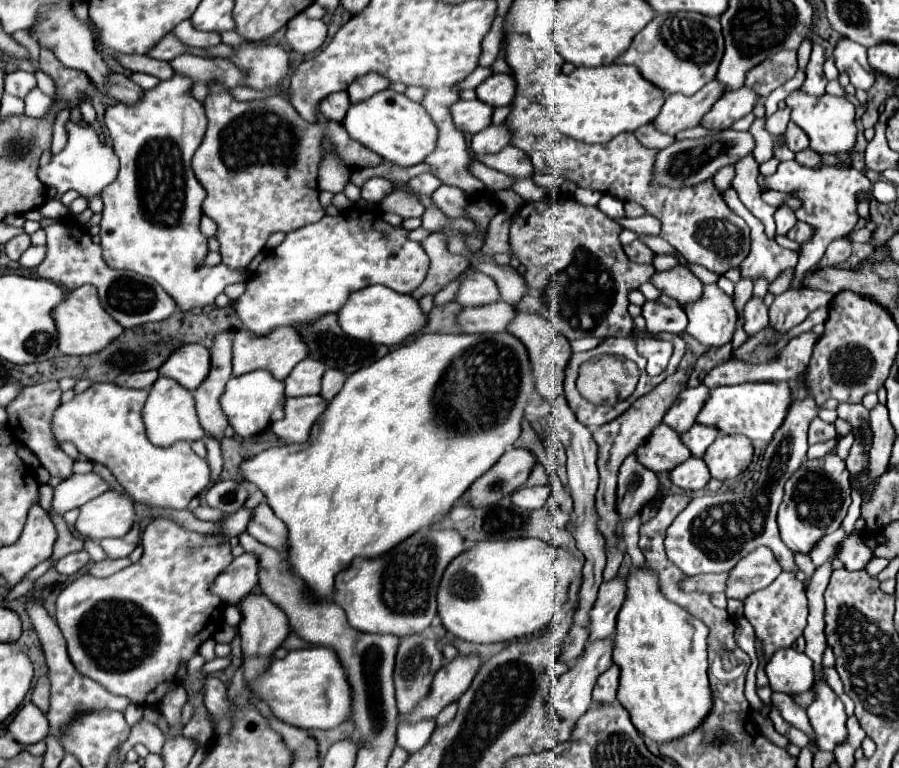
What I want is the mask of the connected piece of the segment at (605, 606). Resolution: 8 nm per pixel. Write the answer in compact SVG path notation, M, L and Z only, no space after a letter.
M626 576L602 582L598 600L590 612L590 640L608 638L616 630L616 616L626 600Z

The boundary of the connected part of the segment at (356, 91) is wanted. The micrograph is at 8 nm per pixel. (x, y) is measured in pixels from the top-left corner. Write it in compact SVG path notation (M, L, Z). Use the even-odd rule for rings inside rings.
M366 74L364 78L356 78L356 82L352 82L348 86L348 96L350 96L350 104L356 102L364 102L366 98L374 96L376 92L388 88L390 82L386 78L380 78L380 74Z

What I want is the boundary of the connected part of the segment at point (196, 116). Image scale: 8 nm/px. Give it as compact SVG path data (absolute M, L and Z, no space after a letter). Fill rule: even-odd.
M174 72L170 80L160 82L152 90L146 90L144 98L136 106L108 106L106 128L110 132L110 138L114 140L112 148L120 158L120 174L110 186L102 190L104 210L100 222L100 238L104 262L114 270L132 270L154 278L184 312L208 305L216 307L216 296L224 292L228 284L244 282L246 272L226 270L222 263L213 267L200 266L204 254L209 252L206 236L198 228L202 216L200 206L206 198L206 192L196 180L190 160L204 138L206 118L202 104L192 96L192 80L184 74Z

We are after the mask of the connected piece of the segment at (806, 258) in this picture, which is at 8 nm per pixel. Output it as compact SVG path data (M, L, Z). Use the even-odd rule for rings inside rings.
M790 160L790 162L780 162L778 170L772 176L768 176L768 178L760 176L758 184L762 184L768 190L778 190L778 192L800 196L802 198L802 208L796 210L796 216L798 216L798 220L808 222L808 224L812 224L816 228L814 238L810 242L802 244L800 260L798 260L798 266L794 270L794 278L792 278L790 290L800 290L804 286L802 284L804 282L804 274L812 266L818 264L818 260L824 256L826 246L834 238L840 238L840 236L848 234L852 230L852 226L856 224L856 220L858 220L856 194L860 190L864 190L870 196L870 180L862 172L858 172L854 168L838 170L838 168L822 166L820 170L808 170L808 168L800 166L800 164L796 164L796 160Z

